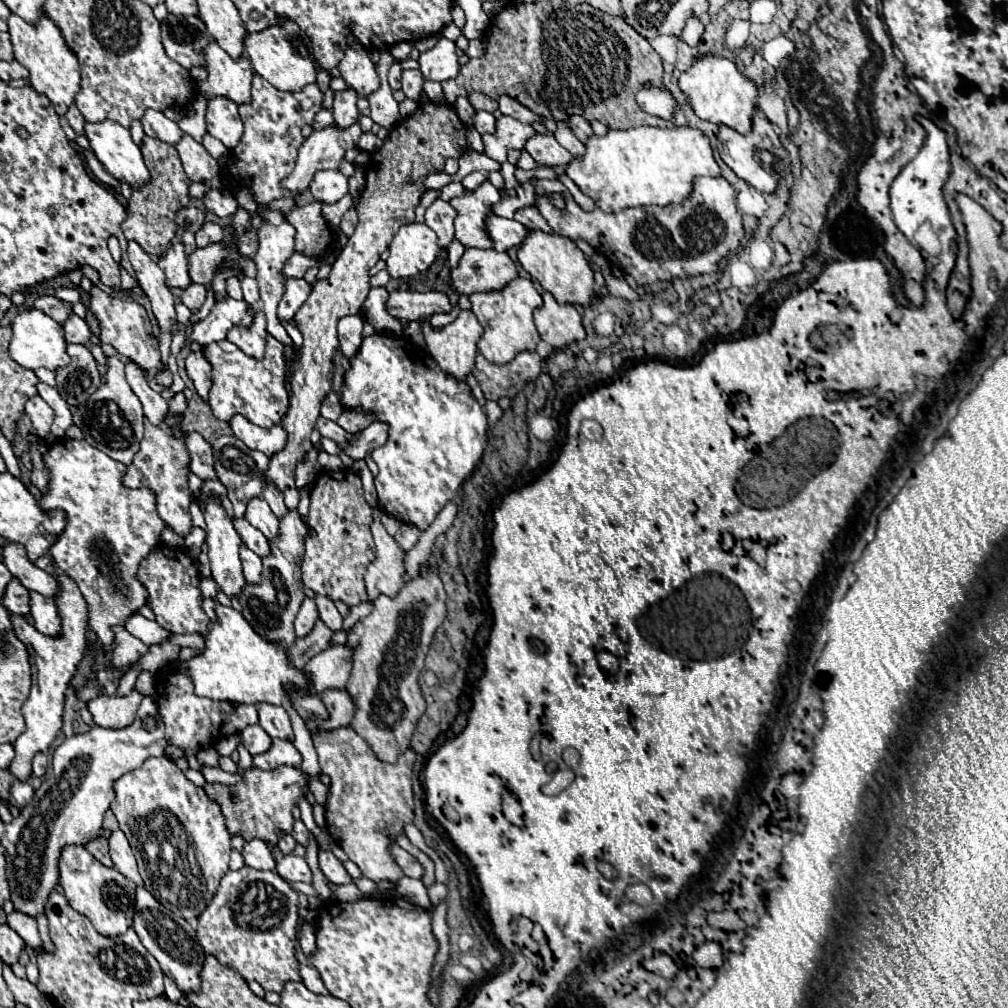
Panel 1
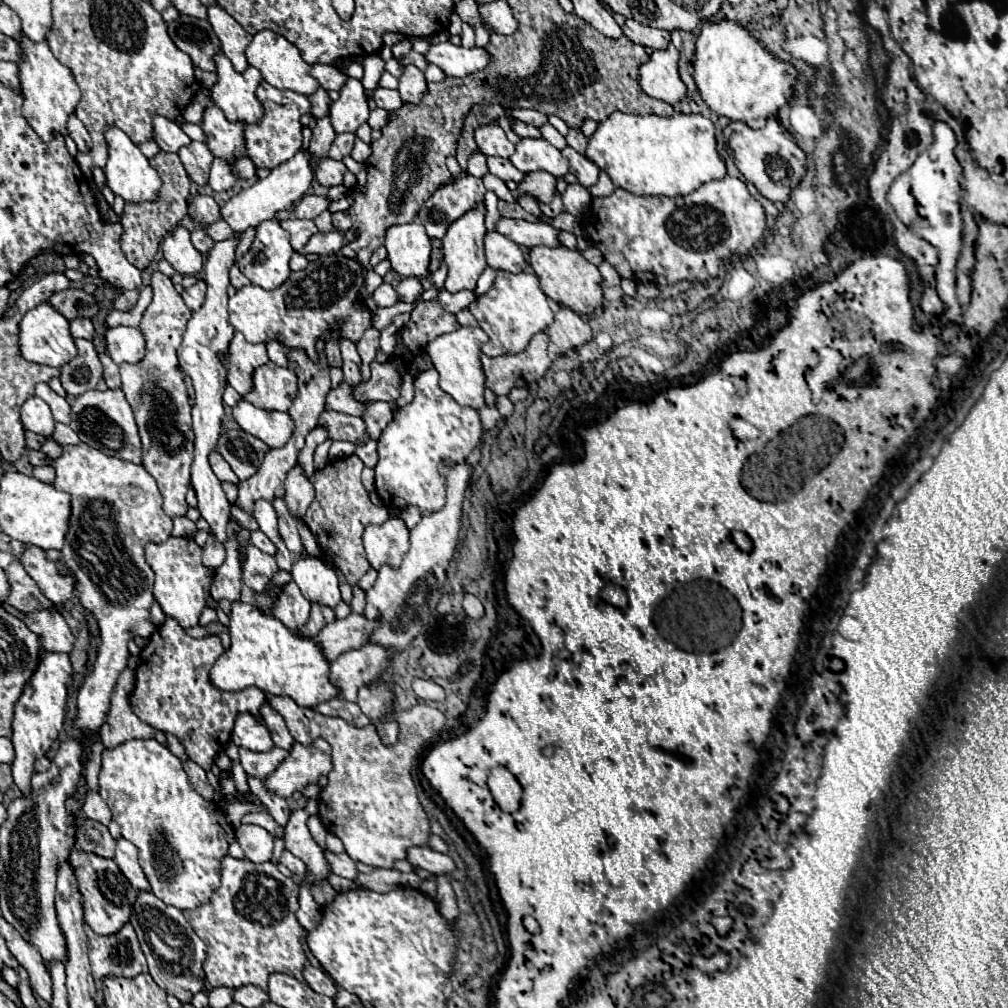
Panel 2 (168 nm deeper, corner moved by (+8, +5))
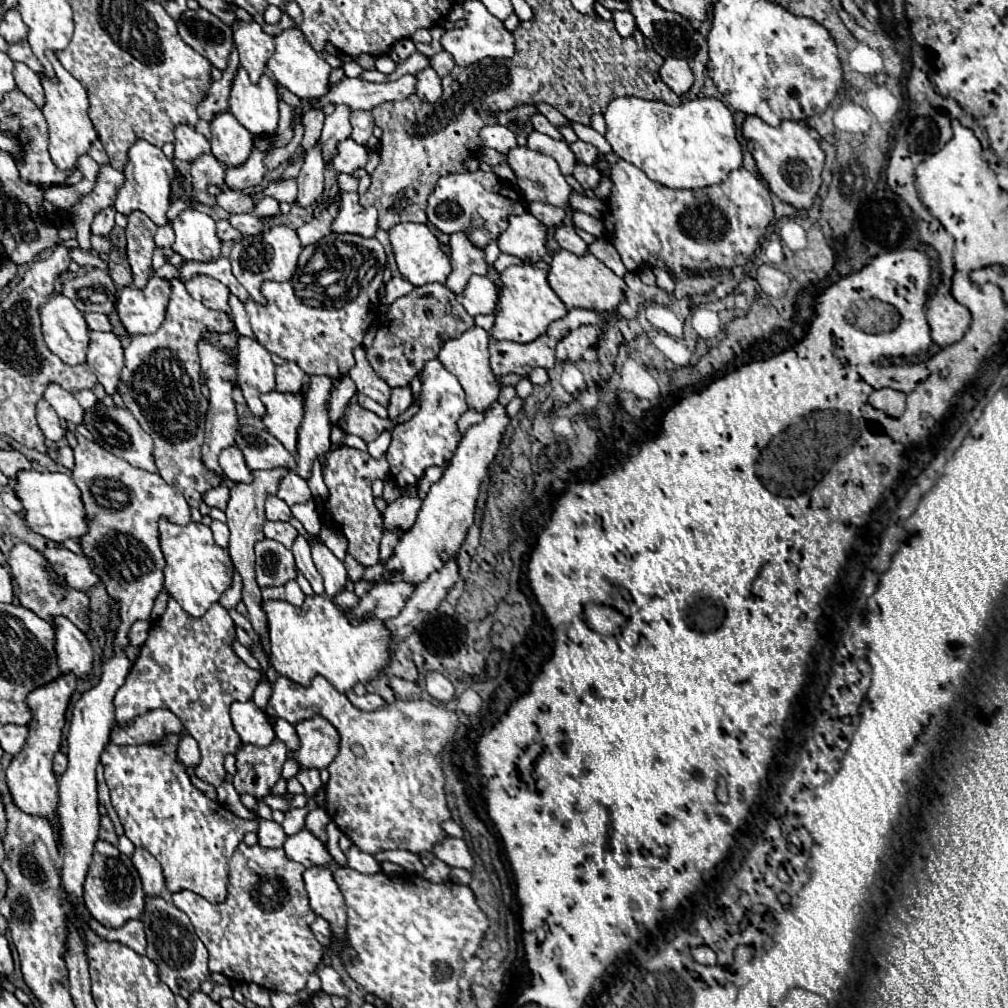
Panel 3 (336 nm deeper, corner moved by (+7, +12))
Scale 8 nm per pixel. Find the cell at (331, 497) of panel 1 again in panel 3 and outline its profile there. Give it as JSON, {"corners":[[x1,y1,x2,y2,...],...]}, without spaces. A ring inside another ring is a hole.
{"corners":[[346,445,324,455,324,483,330,491,328,501,324,503,322,513,330,519,330,523,348,539,348,553,364,567,372,567,378,563,378,545,382,539,382,517,374,505,372,481,388,477,386,457,380,461,372,459,366,451,358,451]]}

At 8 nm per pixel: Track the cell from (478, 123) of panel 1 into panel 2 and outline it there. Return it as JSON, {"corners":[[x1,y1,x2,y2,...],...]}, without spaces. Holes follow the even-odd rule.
{"corners":[[489,124,489,126,479,126,475,130,475,142,479,150,485,156,501,156,501,158,511,158,515,152,515,146,507,140,505,132,501,130,499,124]]}

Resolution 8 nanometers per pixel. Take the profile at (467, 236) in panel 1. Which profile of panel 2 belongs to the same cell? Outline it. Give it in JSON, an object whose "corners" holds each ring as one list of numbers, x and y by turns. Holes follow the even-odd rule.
{"corners":[[477,206,477,210,471,210,469,214,461,216,457,222,453,222,443,238,443,254,447,264,447,280,445,290,447,292,459,292,459,290,475,290,477,278,487,266,485,250,483,250,483,238,485,238,485,206]]}

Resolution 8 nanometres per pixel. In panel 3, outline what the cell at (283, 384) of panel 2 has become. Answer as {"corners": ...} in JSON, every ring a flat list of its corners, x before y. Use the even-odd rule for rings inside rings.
{"corners":[[286,361,284,365,276,367,276,391,298,393,304,379,306,379,306,373,296,363]]}

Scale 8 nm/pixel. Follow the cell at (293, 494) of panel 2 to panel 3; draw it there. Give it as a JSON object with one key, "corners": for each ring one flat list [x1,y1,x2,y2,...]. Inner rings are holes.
{"corners":[[324,375,310,377,310,391,306,395,304,421,298,431,298,467,294,473,304,481,312,475,312,463,318,455,330,449,330,421,328,421,328,399,332,379]]}

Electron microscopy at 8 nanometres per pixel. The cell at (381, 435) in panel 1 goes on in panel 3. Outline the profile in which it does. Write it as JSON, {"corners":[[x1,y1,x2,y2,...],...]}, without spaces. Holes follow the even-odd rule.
{"corners":[[398,387,398,389,392,389,392,395,390,395,390,403,388,403,388,417,390,419,396,419,398,415,402,415,412,403,412,391,410,387]]}

